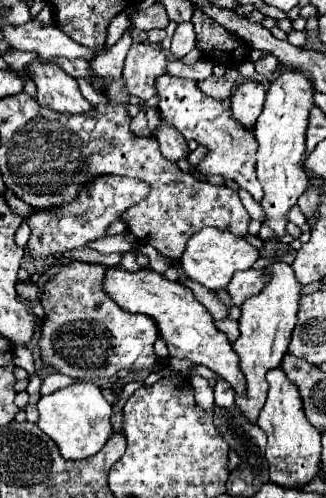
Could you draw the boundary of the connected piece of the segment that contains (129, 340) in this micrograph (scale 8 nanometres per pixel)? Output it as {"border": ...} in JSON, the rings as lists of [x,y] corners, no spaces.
{"border":[[[74,260],[72,264],[62,266],[44,284],[44,290],[40,292],[40,302],[46,312],[40,336],[42,360],[56,372],[84,382],[94,382],[98,378],[110,380],[118,374],[118,370],[160,370],[162,376],[176,376],[166,366],[158,366],[158,356],[154,354],[158,328],[152,318],[144,314],[130,314],[108,298],[102,290],[104,272],[104,264]]]}

